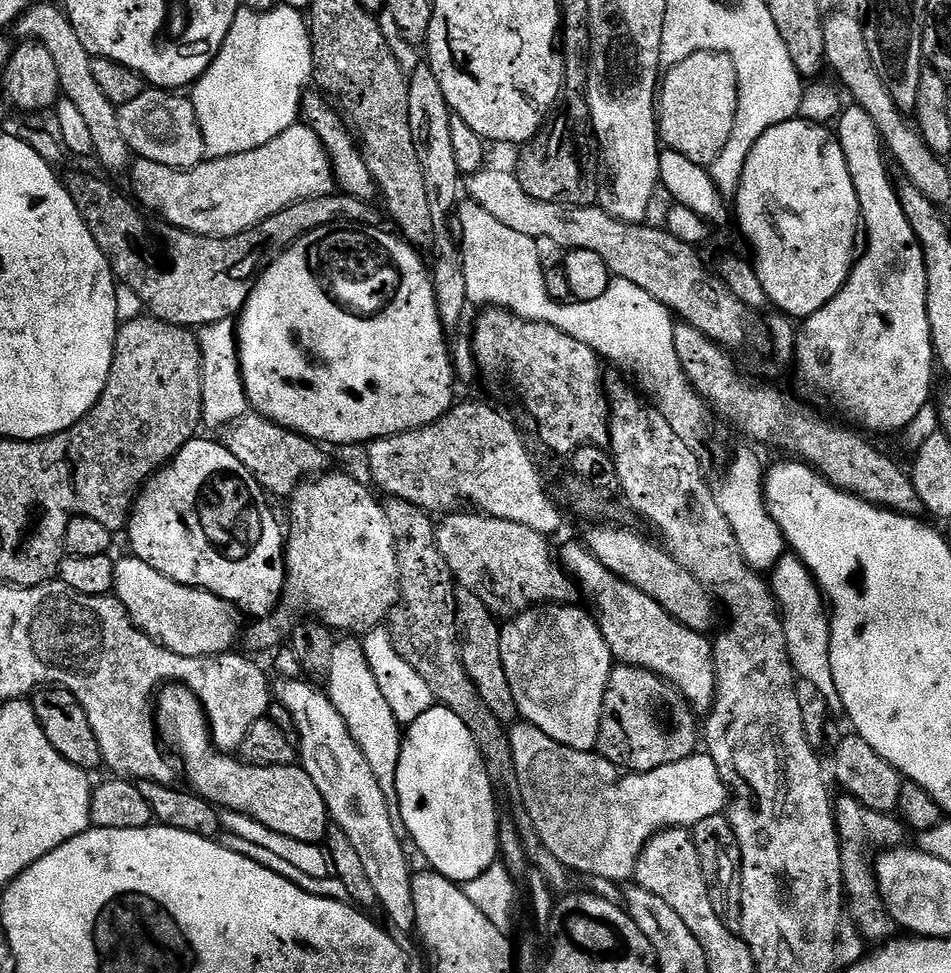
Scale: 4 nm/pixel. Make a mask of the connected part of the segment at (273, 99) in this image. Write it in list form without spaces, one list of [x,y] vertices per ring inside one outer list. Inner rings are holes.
[[[277,6],[269,12],[255,12],[241,7],[234,18],[234,26],[230,26],[230,34],[226,34],[226,42],[222,42],[222,50],[218,50],[214,62],[190,92],[192,105],[198,114],[198,126],[202,130],[205,153],[212,158],[233,156],[266,146],[270,138],[278,138],[290,123],[288,115],[292,108],[288,105],[288,96],[293,96],[296,102],[303,101],[306,95],[304,87],[310,84],[313,76],[312,34],[301,9]]]

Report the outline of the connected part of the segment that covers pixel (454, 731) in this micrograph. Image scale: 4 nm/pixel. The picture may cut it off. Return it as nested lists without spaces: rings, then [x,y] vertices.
[[[433,706],[422,714],[422,718],[407,725],[396,770],[396,793],[407,839],[412,839],[417,850],[432,863],[429,864],[431,871],[463,886],[481,876],[491,864],[497,863],[501,823],[496,818],[497,793],[470,730],[466,730],[462,718],[458,718],[454,710]]]

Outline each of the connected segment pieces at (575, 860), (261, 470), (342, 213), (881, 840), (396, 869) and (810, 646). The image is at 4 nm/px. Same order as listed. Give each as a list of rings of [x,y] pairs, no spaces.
[[[527,722],[513,723],[507,738],[514,754],[514,770],[518,774],[519,803],[524,804],[528,811],[527,823],[532,825],[546,850],[550,850],[550,854],[554,854],[558,862],[562,862],[573,873],[584,872],[585,877],[610,878],[617,882],[631,881],[638,858],[651,836],[665,828],[691,829],[702,822],[702,818],[721,815],[728,806],[728,786],[718,774],[714,758],[707,754],[693,754],[682,758],[682,762],[658,766],[658,770],[622,775],[621,769],[611,764],[599,751],[583,752],[562,746]]]
[[[249,414],[235,421],[223,436],[224,447],[231,450],[234,458],[238,458],[238,462],[242,462],[242,466],[246,466],[250,474],[254,474],[254,478],[265,493],[273,497],[274,495],[291,497],[292,491],[298,485],[309,478],[321,475],[321,472],[329,467],[328,456],[324,453],[327,451],[317,441],[278,426],[274,421],[267,420],[265,416],[259,414]]]
[[[72,172],[68,177],[63,177],[62,183],[74,198],[74,206],[78,206],[78,214],[82,214],[90,234],[94,234],[94,242],[98,242],[102,254],[106,254],[106,258],[112,263],[113,276],[121,285],[138,294],[147,315],[189,330],[199,330],[208,324],[239,317],[262,273],[306,234],[337,224],[365,224],[367,228],[379,228],[385,223],[383,220],[386,220],[385,213],[379,207],[376,209],[375,203],[359,200],[356,196],[329,194],[309,200],[295,200],[290,206],[278,210],[278,214],[237,236],[199,236],[193,232],[183,232],[181,228],[164,226],[161,227],[160,240],[152,240],[152,232],[144,221],[145,213],[127,195],[124,197],[114,185],[107,184],[103,175],[100,176]]]
[[[847,794],[835,797],[834,811],[836,832],[840,835],[840,857],[842,858],[847,915],[865,941],[887,942],[893,939],[894,925],[892,915],[884,905],[884,899],[880,896],[880,888],[876,884],[872,848],[887,850],[901,847],[905,843],[905,825],[895,815],[868,809],[862,802]]]
[[[281,679],[277,688],[275,685],[275,699],[282,705],[292,719],[291,727],[296,728],[294,740],[298,745],[298,763],[301,768],[310,774],[314,786],[318,786],[318,794],[328,807],[328,815],[331,823],[340,828],[354,846],[358,859],[363,863],[370,882],[374,886],[376,904],[378,908],[388,915],[388,924],[398,926],[399,930],[411,933],[416,926],[416,915],[414,914],[414,900],[412,894],[413,869],[408,869],[408,856],[404,853],[405,841],[394,834],[394,822],[390,822],[390,810],[386,810],[386,798],[382,794],[382,786],[378,786],[378,778],[374,778],[374,770],[370,770],[370,762],[366,762],[366,754],[354,742],[342,714],[333,706],[327,691],[315,688],[307,684],[307,679]]]
[[[785,554],[780,557],[780,561],[770,573],[770,587],[773,596],[776,597],[780,621],[784,623],[784,633],[788,643],[788,653],[793,670],[796,671],[799,679],[812,683],[818,689],[818,695],[826,698],[829,713],[843,713],[842,698],[838,694],[838,686],[834,686],[834,674],[830,666],[830,638],[832,637],[832,625],[829,613],[826,611],[826,597],[820,590],[819,584],[809,570],[794,554]]]

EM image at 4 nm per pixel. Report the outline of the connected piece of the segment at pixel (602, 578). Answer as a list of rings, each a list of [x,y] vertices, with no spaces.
[[[583,543],[562,545],[558,548],[558,559],[564,571],[576,581],[583,599],[584,596],[588,599],[587,607],[594,613],[602,638],[606,638],[606,646],[610,646],[613,661],[658,674],[688,699],[693,712],[707,714],[716,696],[712,640],[703,632],[682,626],[673,616],[666,614],[654,598],[606,570],[606,566],[602,566]]]

